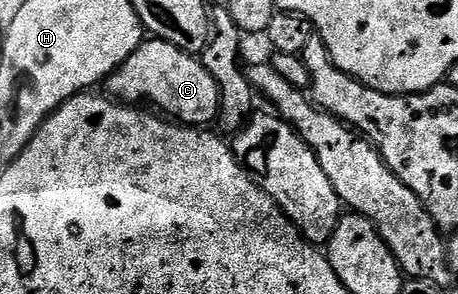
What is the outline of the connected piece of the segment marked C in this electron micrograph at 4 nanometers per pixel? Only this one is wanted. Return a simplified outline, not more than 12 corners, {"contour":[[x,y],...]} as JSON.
{"contour":[[155,36],[106,79],[185,126],[220,116],[203,61]]}

